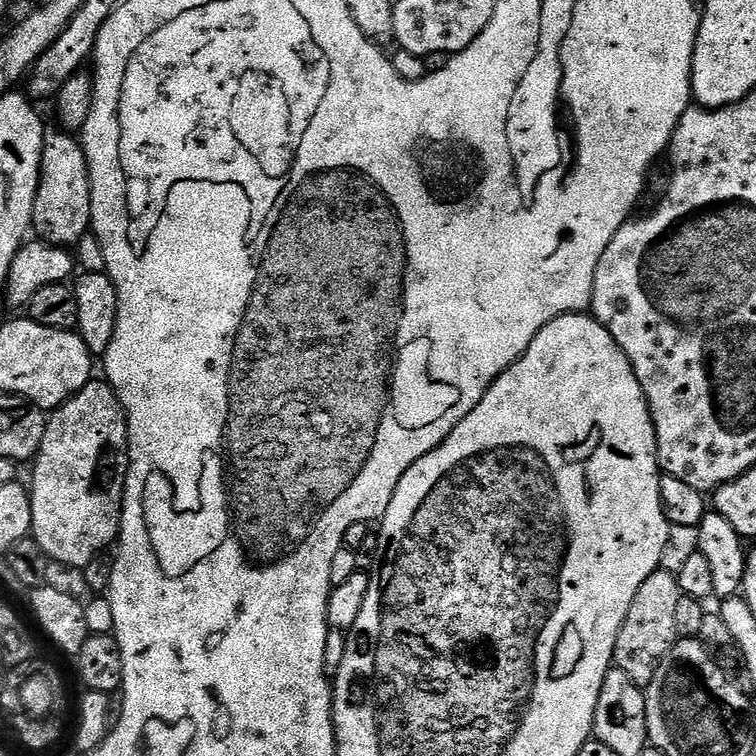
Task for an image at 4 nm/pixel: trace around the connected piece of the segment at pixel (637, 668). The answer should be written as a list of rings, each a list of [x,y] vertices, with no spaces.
[[[658,570],[642,582],[638,594],[634,594],[634,602],[630,602],[626,622],[622,622],[622,630],[618,630],[612,659],[615,667],[620,668],[622,674],[627,674],[639,688],[647,689],[658,666],[677,642],[677,607],[681,595],[679,579],[669,572]]]

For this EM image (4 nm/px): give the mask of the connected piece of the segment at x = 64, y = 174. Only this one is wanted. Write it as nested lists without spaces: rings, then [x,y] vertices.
[[[45,131],[44,149],[40,159],[38,194],[34,198],[34,214],[31,231],[45,244],[54,244],[64,250],[68,244],[76,244],[89,235],[92,226],[90,214],[90,170],[84,153],[84,145],[71,132]]]

